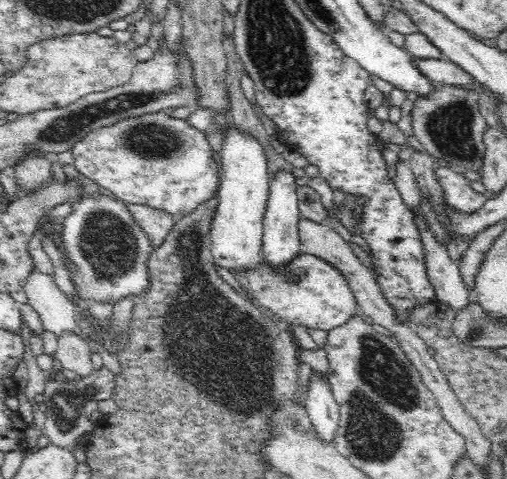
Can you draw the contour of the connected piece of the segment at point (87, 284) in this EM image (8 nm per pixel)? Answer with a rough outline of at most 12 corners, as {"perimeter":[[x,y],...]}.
{"perimeter":[[87,194],[59,220],[78,298],[150,288],[152,242],[126,201]]}

